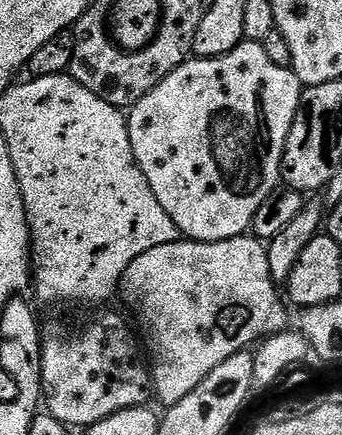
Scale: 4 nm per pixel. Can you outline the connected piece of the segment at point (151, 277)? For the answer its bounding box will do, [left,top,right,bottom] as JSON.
[118,236,289,407]

